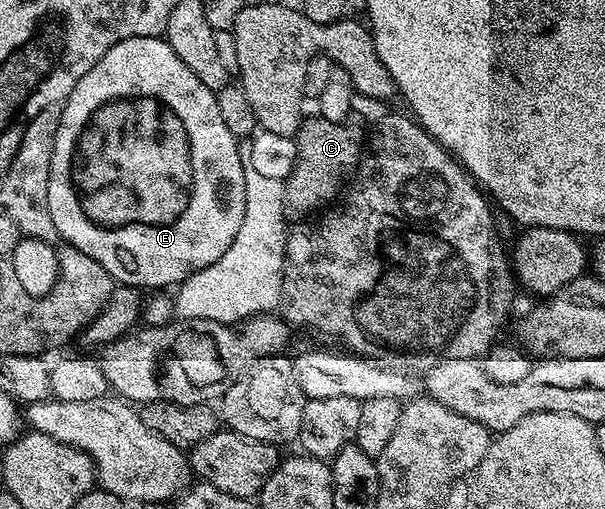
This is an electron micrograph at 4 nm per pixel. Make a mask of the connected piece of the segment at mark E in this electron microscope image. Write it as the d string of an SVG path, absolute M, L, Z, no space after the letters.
M162 36L134 37L109 47L103 58L73 87L69 99L63 105L49 159L49 219L53 219L53 227L57 227L64 241L101 263L101 267L105 267L108 275L118 284L134 285L147 291L171 287L167 285L178 286L191 274L217 263L217 259L221 259L221 255L225 255L233 243L237 231L241 231L241 223L245 219L245 162L239 154L240 142L221 119L215 96L209 87L205 87L205 83L201 83L201 79L197 79L197 75L193 75L193 71L189 71L189 67L185 67L185 63L181 63L181 59L177 59L173 47L169 47Z

